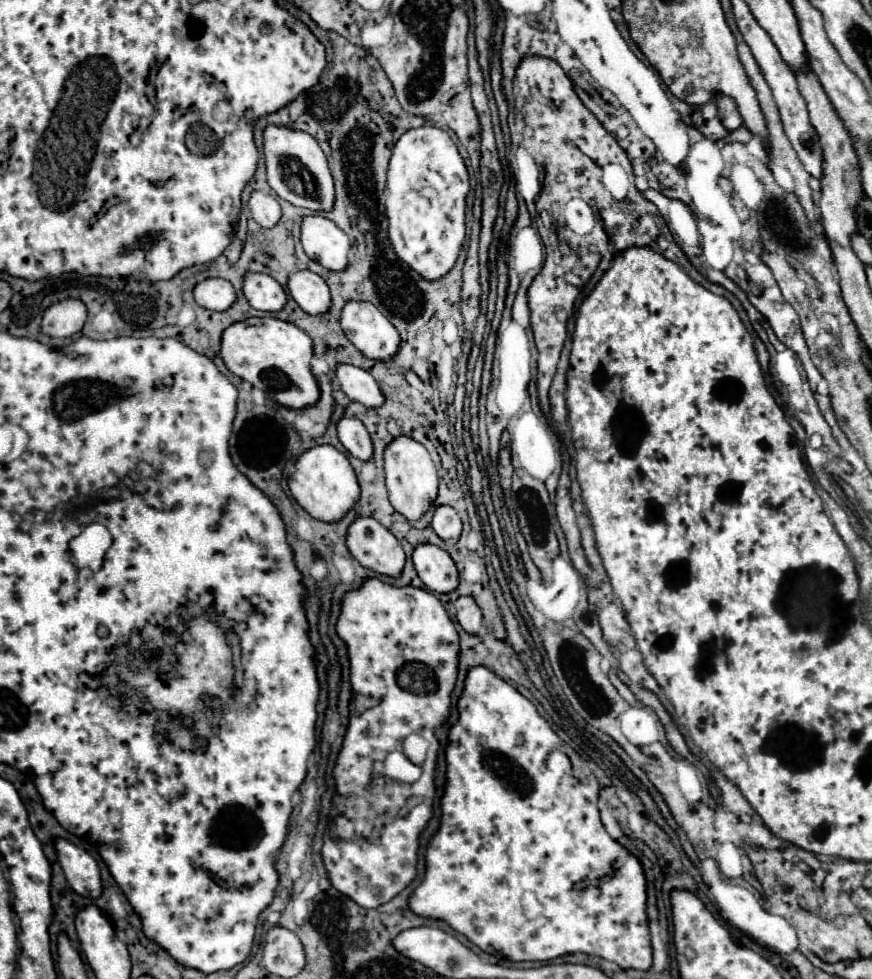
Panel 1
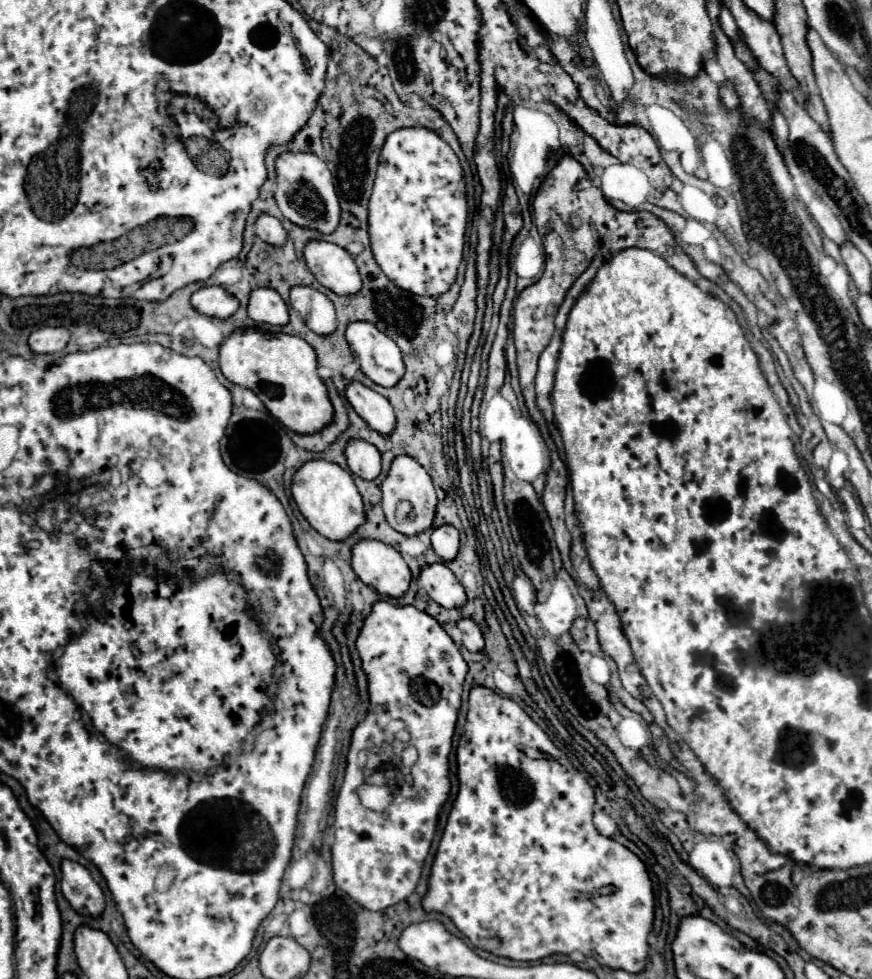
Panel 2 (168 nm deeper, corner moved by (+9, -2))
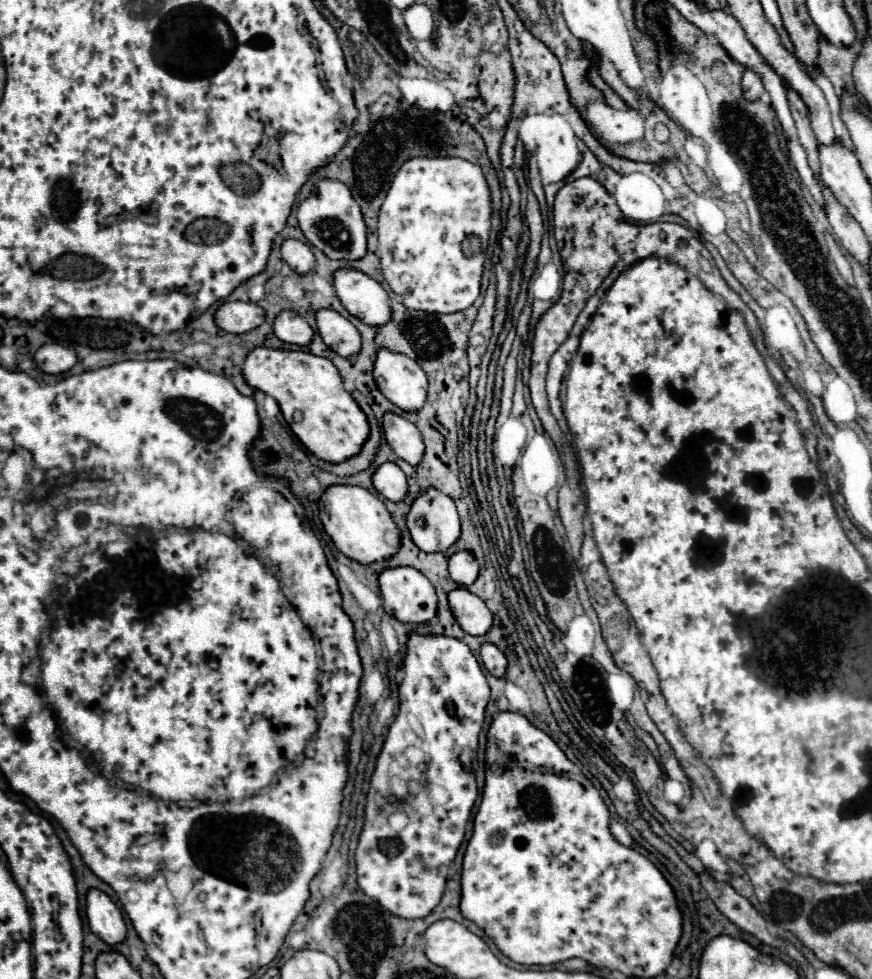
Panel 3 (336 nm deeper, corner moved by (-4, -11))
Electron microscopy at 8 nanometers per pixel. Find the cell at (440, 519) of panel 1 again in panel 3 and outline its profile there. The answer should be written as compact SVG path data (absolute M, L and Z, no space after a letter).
M457 552L449 560L449 576L459 586L471 586L479 576L479 562L471 552Z

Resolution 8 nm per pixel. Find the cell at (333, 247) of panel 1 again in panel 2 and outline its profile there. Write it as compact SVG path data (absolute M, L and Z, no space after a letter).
M320 239L306 241L304 259L314 277L338 295L356 293L362 287L354 259L336 243Z

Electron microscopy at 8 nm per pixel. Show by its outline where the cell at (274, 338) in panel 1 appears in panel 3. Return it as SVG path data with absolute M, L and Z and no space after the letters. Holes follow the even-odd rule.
M255 348L249 352L243 364L243 376L251 388L273 396L281 412L291 426L293 434L305 444L305 448L325 462L345 462L357 456L369 438L369 422L355 398L343 388L343 380L333 368L333 362L309 352ZM295 412L301 412L301 420L295 422Z

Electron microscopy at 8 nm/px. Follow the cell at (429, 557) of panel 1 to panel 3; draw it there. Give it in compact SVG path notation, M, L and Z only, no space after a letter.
M467 588L449 592L449 606L459 626L471 636L485 636L493 626L493 612L479 596L471 594Z

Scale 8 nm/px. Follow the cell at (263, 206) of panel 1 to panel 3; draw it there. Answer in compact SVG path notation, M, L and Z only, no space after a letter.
M285 240L281 246L281 256L299 274L307 274L315 266L315 256L311 248L307 248L307 244L299 240Z

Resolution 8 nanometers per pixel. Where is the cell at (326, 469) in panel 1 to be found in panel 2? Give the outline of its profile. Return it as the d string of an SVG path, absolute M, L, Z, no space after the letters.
M326 459L306 461L292 477L292 499L298 505L298 511L306 521L324 537L332 541L346 539L358 525L364 523L364 505L362 497L352 481L352 475L340 465Z

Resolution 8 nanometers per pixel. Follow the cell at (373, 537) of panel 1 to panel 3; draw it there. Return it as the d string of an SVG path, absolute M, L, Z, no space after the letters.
M387 568L379 574L379 588L383 594L383 606L389 616L409 624L429 624L437 616L437 594L433 584L415 568Z

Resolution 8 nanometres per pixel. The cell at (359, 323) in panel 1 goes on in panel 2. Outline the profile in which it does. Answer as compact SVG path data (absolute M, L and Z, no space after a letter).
M364 321L348 323L346 341L360 369L374 383L392 387L404 375L404 363L398 345L376 325Z

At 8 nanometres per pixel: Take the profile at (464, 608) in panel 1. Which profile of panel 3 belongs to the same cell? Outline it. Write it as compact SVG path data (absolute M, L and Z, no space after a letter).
M483 644L483 646L481 646L481 658L483 658L483 664L485 664L485 668L489 670L489 674L493 674L495 678L505 676L507 658L505 658L505 654L503 654L497 646L493 646L493 644Z

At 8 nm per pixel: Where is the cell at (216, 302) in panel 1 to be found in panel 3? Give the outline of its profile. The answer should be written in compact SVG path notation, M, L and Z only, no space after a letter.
M225 302L215 314L215 322L225 332L243 334L265 322L265 310L253 302Z

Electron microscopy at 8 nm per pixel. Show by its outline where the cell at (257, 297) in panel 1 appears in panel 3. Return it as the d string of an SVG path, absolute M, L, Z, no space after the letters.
M283 310L273 324L275 336L287 344L297 344L297 346L307 346L313 340L313 328L295 312Z

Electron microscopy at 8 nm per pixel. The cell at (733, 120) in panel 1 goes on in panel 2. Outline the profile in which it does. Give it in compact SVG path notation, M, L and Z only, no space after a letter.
M728 83L720 89L720 101L722 101L722 105L724 105L728 111L736 111L736 107L740 105L740 99L738 99L736 91L734 91L732 85L728 85Z

